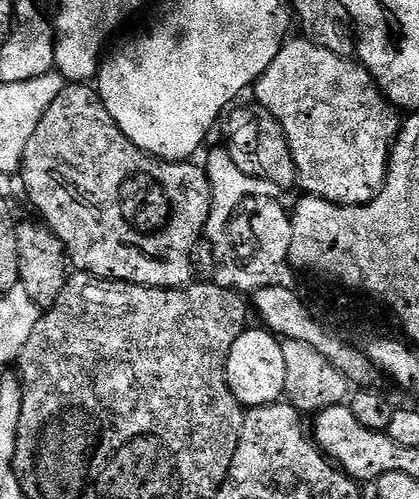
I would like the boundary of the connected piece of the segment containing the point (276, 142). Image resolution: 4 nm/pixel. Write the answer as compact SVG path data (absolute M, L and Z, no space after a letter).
M237 105L228 112L229 124L225 127L225 139L229 142L229 156L235 165L239 165L239 169L243 169L243 173L271 181L279 185L282 192L288 193L292 187L298 186L297 166L289 142L277 118L264 109L256 110L244 111L241 105Z

